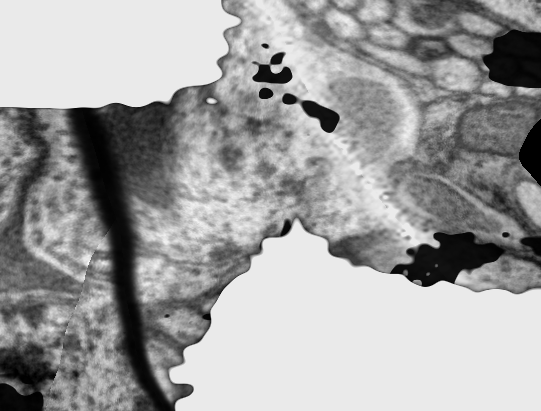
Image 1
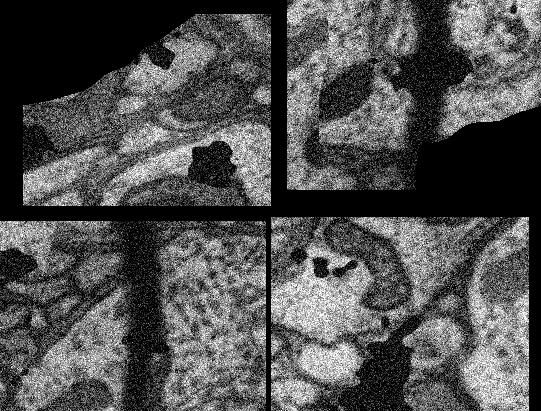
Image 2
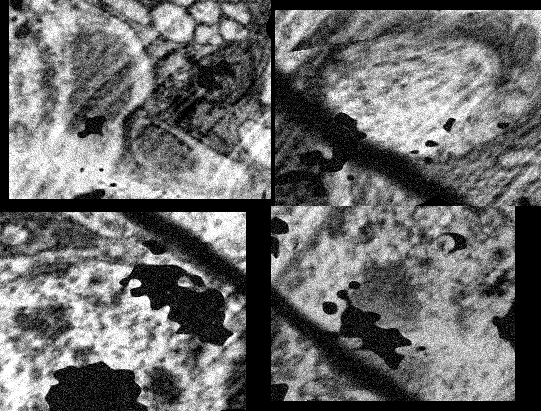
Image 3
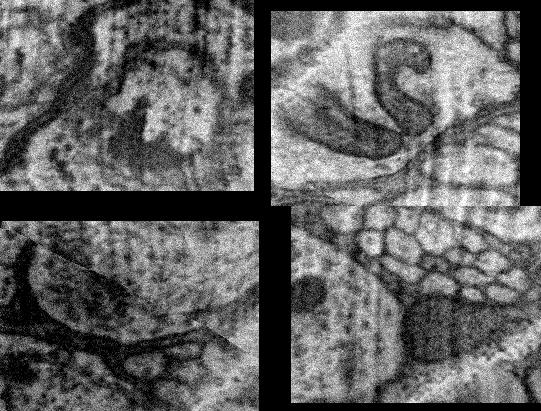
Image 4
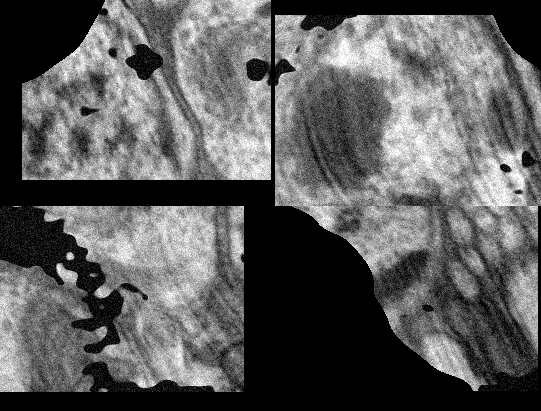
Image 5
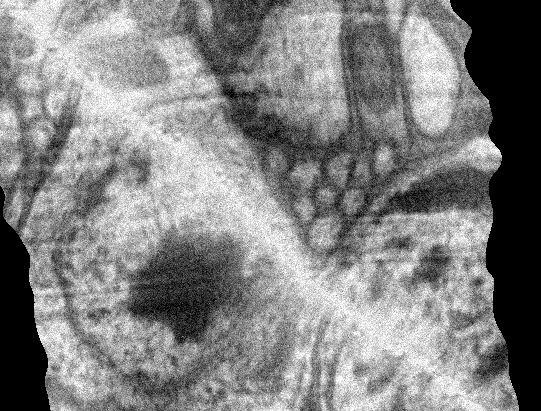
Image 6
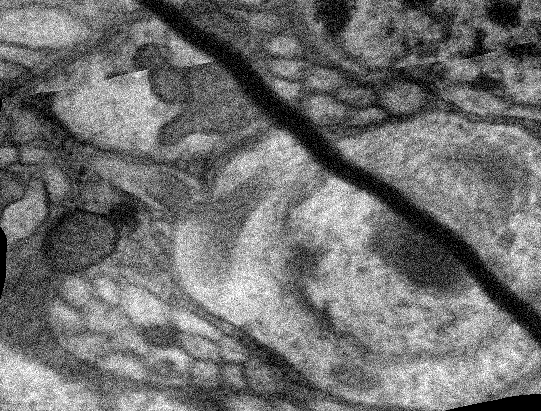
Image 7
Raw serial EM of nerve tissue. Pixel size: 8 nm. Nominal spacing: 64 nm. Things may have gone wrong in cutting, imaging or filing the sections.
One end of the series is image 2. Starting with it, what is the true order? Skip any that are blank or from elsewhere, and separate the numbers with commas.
2, 4, 5, 7, 6, 3, 1

